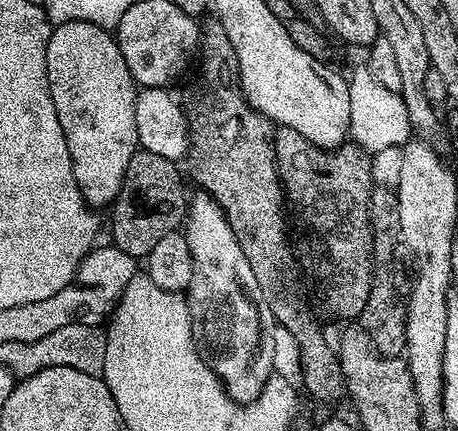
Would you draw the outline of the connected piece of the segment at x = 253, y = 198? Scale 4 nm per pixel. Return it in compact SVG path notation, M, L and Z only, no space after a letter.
M215 17L206 18L204 20L203 26L200 28L199 56L200 55L201 55L201 60L198 61L198 63L197 63L197 71L195 70L195 74L193 75L194 85L191 86L186 91L184 91L184 93L183 93L183 106L185 108L185 119L186 119L187 122L189 122L189 154L187 156L187 164L189 163L189 175L190 175L191 178L194 179L195 182L198 183L199 186L201 186L201 187L198 187L198 188L200 188L200 190L202 192L204 192L204 194L210 195L211 198L214 199L216 201L216 203L218 203L219 206L221 206L221 208L223 209L223 213L227 217L227 221L231 225L231 229L233 230L233 232L235 233L235 237L239 241L239 249L243 249L243 257L247 257L248 263L251 264L251 273L255 273L255 281L257 282L257 289L258 289L258 292L259 292L260 302L262 304L264 304L263 302L265 302L266 305L269 306L269 311L270 311L271 314L273 314L274 321L277 322L278 325L281 326L282 329L285 330L286 333L289 334L290 337L294 339L295 342L297 342L297 355L298 355L299 358L301 358L301 375L302 375L301 383L302 384L300 383L300 386L303 388L303 391L304 391L304 387L303 386L305 386L306 393L309 394L310 397L313 398L314 401L317 402L317 403L333 403L333 402L336 401L336 399L340 400L342 398L342 396L345 395L344 392L340 388L340 379L338 378L337 363L334 363L333 355L330 354L330 351L326 350L325 346L323 346L321 338L320 338L320 334L317 334L317 331L314 330L314 327L312 326L312 324L308 322L308 319L306 319L305 314L302 314L300 312L300 309L297 306L297 299L292 297L291 285L289 285L288 282L287 282L289 280L289 276L288 276L288 267L286 267L286 264L288 263L289 260L285 259L285 250L282 248L282 240L287 236L287 230L285 230L285 223L284 223L284 221L280 219L280 217L281 217L281 215L280 215L280 213L281 213L280 207L281 207L281 203L283 204L283 199L282 199L282 196L279 194L278 184L276 182L274 182L274 179L275 179L275 160L273 158L273 132L275 130L274 124L270 123L270 121L269 121L267 116L259 114L258 111L254 111L253 110L253 106L251 106L251 104L245 99L244 93L241 92L241 74L239 73L239 61L235 57L235 45L231 45L231 37L227 37L227 29L223 29L223 25Z

